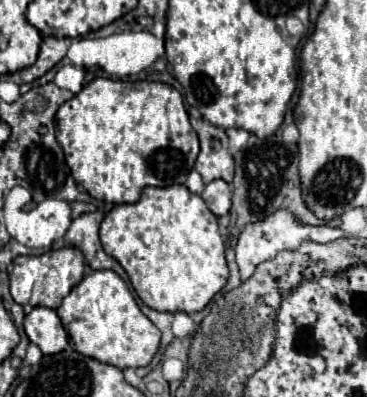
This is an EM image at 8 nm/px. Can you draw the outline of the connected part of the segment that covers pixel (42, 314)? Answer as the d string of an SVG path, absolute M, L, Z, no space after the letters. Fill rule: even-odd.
M36 306L24 318L24 330L30 342L34 342L42 354L58 354L68 346L68 334L52 308Z

